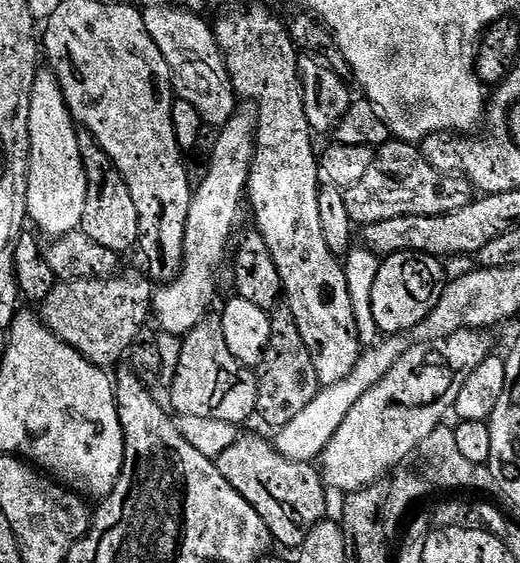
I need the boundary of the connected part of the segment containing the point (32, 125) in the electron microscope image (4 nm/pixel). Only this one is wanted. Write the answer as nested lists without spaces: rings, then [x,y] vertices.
[[[38,71],[34,74],[26,118],[30,136],[30,169],[26,172],[27,214],[32,225],[39,229],[39,234],[47,233],[50,239],[59,238],[77,230],[82,224],[86,172],[82,169],[76,122],[70,115],[60,83],[53,73]]]

